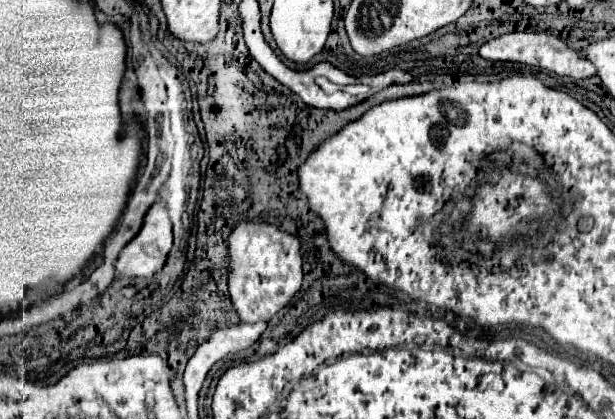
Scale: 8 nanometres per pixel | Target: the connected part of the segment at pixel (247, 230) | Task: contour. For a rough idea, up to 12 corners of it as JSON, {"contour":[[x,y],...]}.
{"contour":[[269,222],[227,238],[241,322],[271,320],[301,288],[301,242]]}

